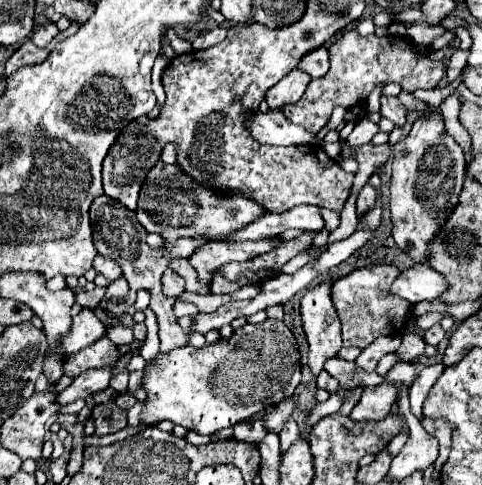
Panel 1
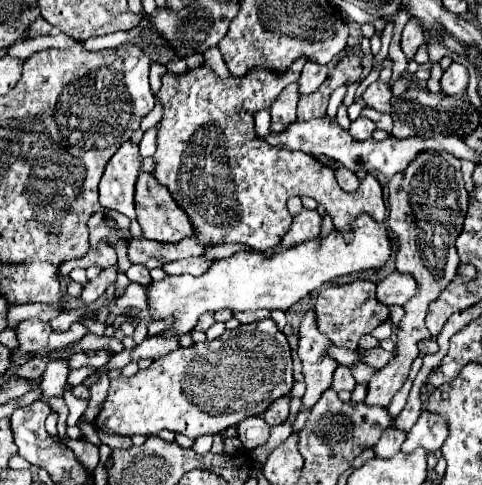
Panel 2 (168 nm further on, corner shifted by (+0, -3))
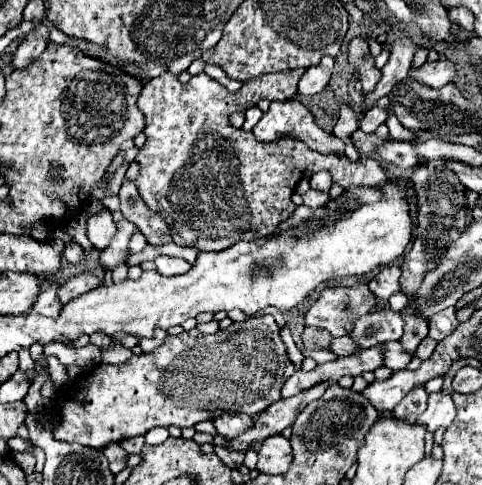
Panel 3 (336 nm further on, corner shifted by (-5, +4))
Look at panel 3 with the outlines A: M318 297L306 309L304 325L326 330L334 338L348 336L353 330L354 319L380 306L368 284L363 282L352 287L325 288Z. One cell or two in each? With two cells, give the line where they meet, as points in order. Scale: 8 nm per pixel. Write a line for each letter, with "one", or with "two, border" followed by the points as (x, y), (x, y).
A: one

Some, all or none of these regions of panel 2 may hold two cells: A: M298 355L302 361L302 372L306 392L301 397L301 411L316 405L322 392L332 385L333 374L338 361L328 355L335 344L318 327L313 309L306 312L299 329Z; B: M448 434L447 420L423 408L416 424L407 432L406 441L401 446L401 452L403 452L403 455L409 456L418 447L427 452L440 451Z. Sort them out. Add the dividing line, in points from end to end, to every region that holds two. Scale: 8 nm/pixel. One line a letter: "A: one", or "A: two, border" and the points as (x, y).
A: one
B: one

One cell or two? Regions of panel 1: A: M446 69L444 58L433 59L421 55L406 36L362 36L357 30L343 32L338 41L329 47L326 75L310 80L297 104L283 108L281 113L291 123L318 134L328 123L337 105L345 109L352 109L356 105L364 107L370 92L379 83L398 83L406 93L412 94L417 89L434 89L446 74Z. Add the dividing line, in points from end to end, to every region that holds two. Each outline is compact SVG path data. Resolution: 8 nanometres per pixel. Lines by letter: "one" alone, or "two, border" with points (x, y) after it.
A: one

